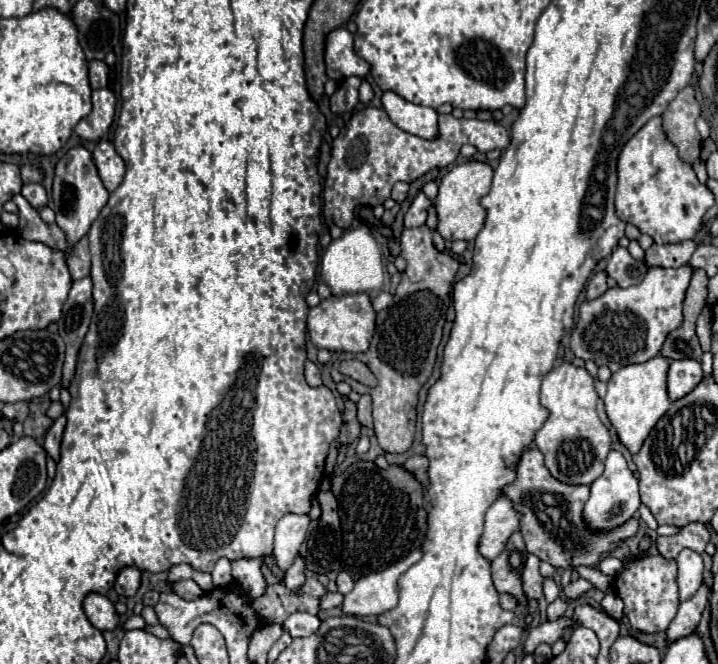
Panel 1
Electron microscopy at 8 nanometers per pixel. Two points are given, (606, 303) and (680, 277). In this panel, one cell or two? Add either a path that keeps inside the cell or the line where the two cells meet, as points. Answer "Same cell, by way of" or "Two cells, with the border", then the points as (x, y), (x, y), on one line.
Same cell, by way of (613, 298), (630, 303), (667, 301)

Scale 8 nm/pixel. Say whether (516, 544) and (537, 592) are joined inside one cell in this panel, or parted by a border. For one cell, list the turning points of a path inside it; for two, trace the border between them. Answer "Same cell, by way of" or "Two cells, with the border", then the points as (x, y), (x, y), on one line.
Two cells, with the border (530, 554), (530, 556), (527, 558), (527, 561), (524, 561), (524, 568), (521, 572), (522, 589), (524, 595), (527, 597), (527, 600), (530, 603)

